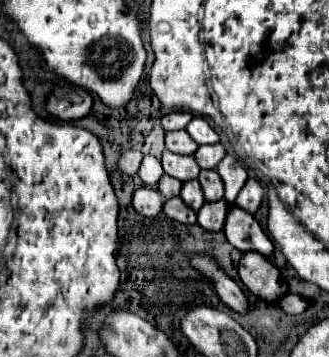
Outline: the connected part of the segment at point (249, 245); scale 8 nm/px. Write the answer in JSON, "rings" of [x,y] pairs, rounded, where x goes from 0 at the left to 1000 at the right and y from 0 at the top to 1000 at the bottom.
{"rings":[[[708,569],[696,574],[696,597],[690,597],[678,647],[684,647],[690,675],[739,709],[781,703],[781,709],[799,709],[805,720],[824,720],[824,709],[830,709],[830,681],[799,653],[799,641],[775,619],[775,608],[757,602],[751,591],[726,585]]]}

